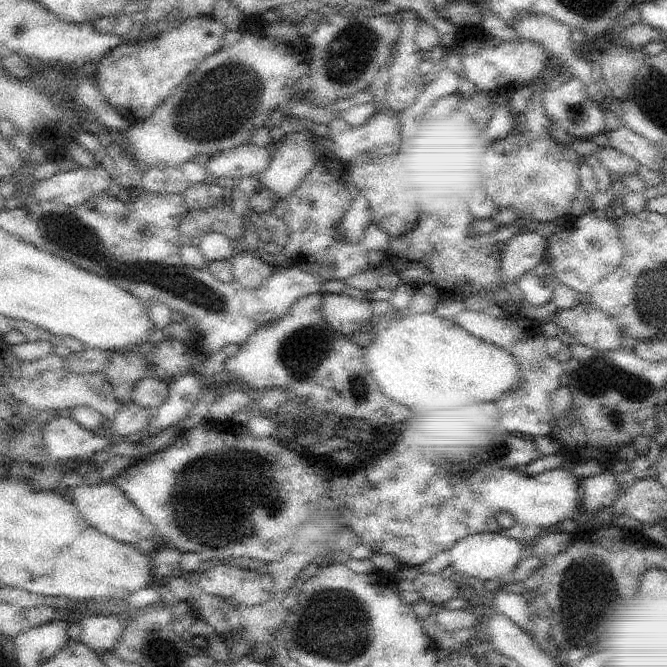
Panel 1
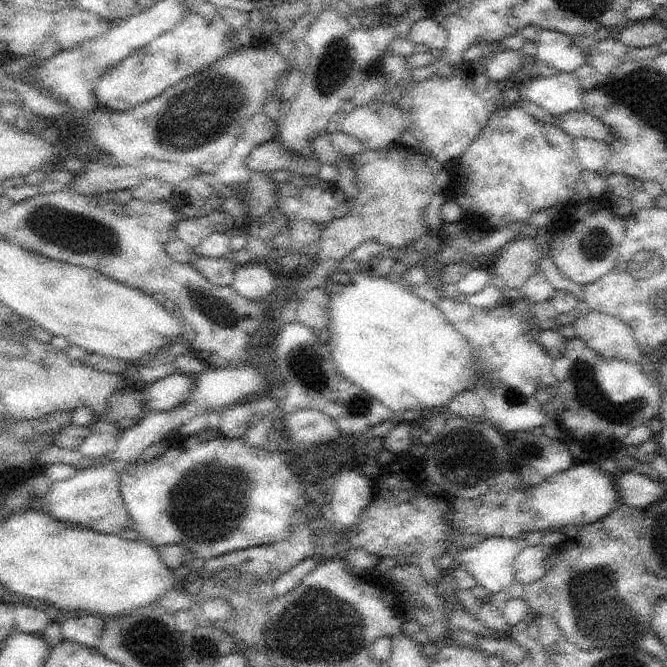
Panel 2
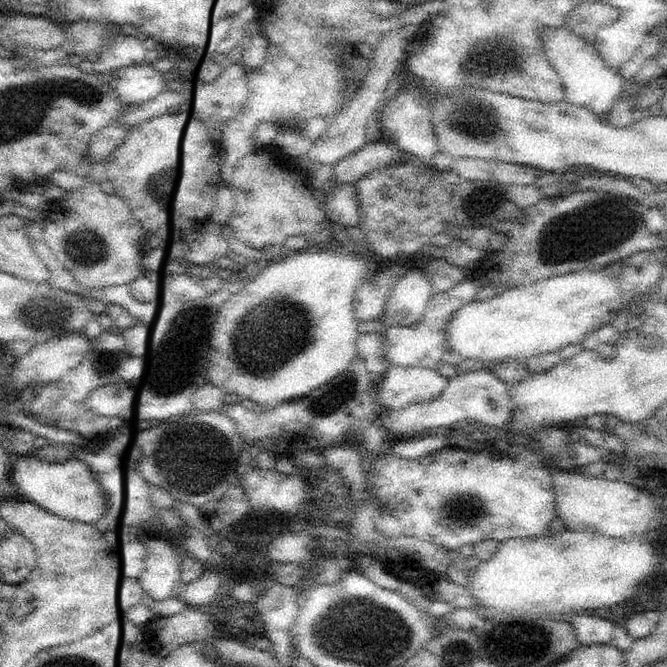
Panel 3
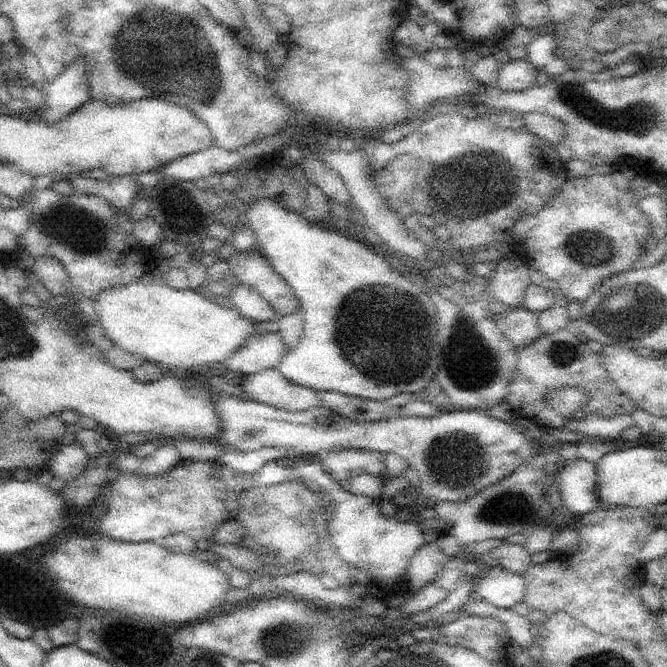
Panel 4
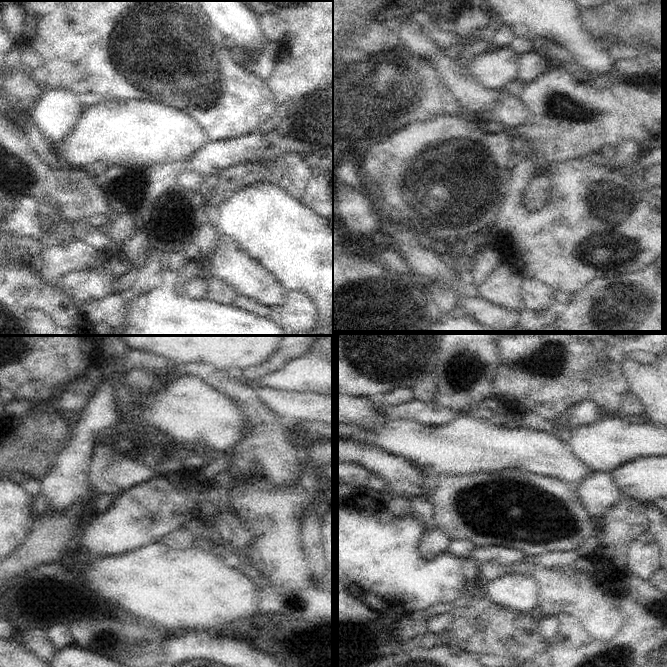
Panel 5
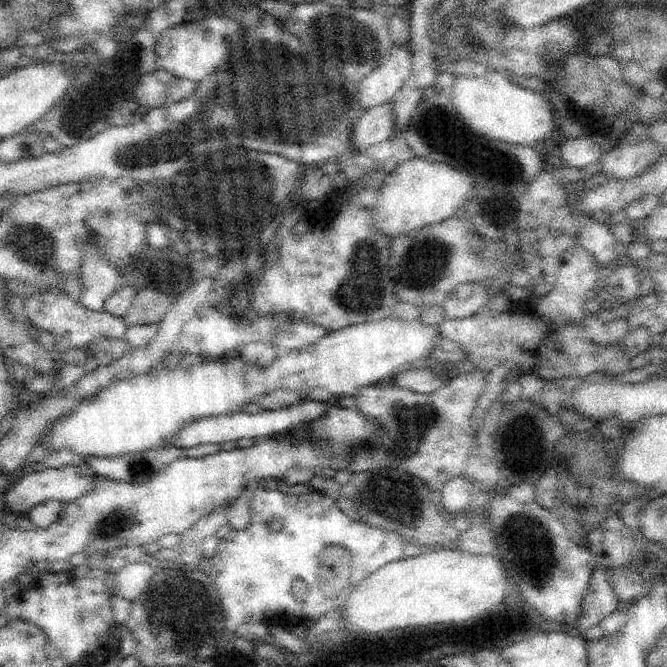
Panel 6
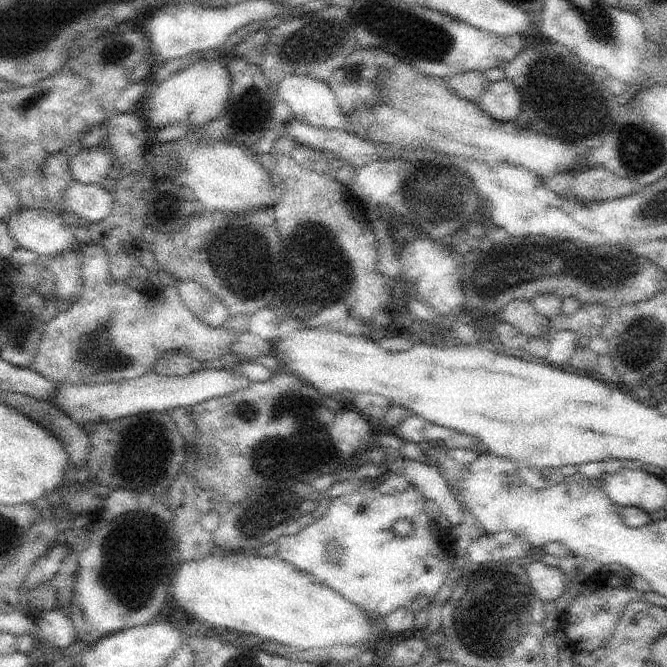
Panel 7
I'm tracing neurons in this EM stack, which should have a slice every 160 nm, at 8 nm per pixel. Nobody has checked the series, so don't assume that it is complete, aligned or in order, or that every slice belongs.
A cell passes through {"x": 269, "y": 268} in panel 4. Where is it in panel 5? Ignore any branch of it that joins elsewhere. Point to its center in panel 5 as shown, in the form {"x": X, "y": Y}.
{"x": 232, "y": 263}

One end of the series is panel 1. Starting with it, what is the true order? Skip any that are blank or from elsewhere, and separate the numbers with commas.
1, 2, 3, 4, 5, 6, 7

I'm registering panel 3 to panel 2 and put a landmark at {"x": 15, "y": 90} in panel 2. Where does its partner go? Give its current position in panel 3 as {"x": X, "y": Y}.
{"x": 647, "y": 90}

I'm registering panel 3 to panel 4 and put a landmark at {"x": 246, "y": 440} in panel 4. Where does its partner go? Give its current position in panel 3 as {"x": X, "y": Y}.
{"x": 415, "y": 439}

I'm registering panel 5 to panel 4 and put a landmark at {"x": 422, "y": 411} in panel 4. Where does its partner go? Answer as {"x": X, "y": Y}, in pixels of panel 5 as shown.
{"x": 427, "y": 412}

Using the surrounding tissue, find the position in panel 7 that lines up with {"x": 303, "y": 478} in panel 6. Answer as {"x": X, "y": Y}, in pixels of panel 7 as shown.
{"x": 363, "y": 478}

